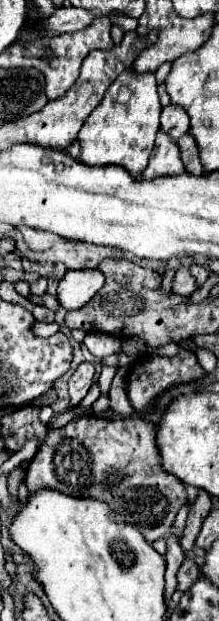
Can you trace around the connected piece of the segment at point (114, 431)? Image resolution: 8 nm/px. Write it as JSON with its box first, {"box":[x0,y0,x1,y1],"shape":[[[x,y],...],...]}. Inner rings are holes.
{"box":[25,415,187,543],"shape":[[[83,415],[65,427],[51,429],[27,467],[25,485],[31,495],[33,491],[55,489],[71,497],[105,501],[125,523],[137,527],[149,543],[169,533],[177,511],[187,501],[183,483],[161,467],[153,423],[141,417],[103,419]]]}

